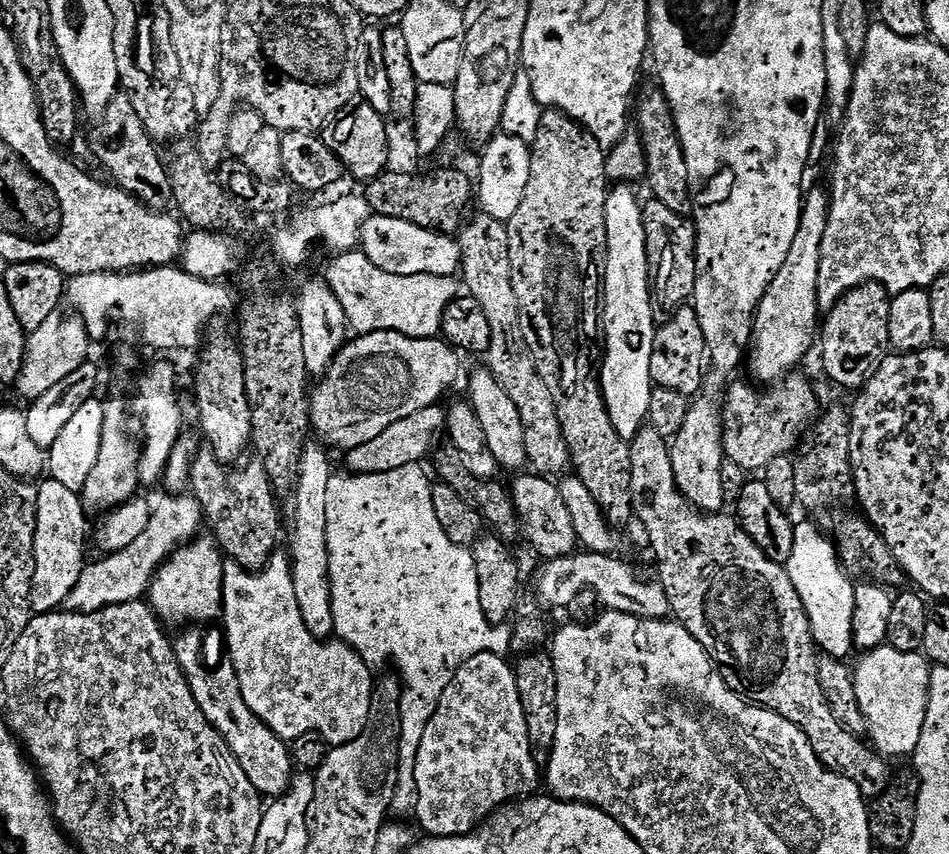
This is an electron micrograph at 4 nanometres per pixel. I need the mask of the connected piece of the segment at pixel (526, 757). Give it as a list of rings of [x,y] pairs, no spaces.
[[[483,652],[467,660],[457,670],[446,694],[442,694],[442,702],[438,702],[438,710],[434,710],[434,718],[430,718],[426,734],[422,734],[416,755],[419,803],[414,811],[429,837],[467,836],[475,832],[497,808],[531,797],[537,791],[540,776],[542,780],[542,772],[536,769],[536,760],[532,757],[534,743],[519,697],[516,674],[513,665],[508,665],[504,659],[503,655]]]

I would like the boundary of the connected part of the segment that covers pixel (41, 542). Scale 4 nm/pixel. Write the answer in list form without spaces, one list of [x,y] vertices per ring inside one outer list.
[[[51,478],[45,479],[45,484],[42,483],[39,485],[38,488],[38,502],[36,503],[36,541],[34,542],[34,554],[36,555],[36,569],[34,570],[34,578],[32,579],[32,599],[30,601],[32,605],[32,611],[36,614],[43,614],[45,612],[53,611],[54,609],[57,609],[60,605],[63,605],[65,598],[70,594],[70,590],[74,590],[74,586],[79,582],[80,575],[86,571],[86,559],[84,560],[84,531],[87,530],[88,524],[86,521],[84,521],[84,511],[86,511],[85,505],[82,503],[81,497],[77,495],[77,493],[71,492],[70,490],[66,490],[66,486],[62,486],[60,483],[58,483],[57,480],[53,480]]]

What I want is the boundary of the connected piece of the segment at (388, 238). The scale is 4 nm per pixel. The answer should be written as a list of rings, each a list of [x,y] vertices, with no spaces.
[[[369,215],[366,231],[361,233],[362,250],[378,268],[391,274],[410,276],[420,272],[432,275],[453,276],[463,265],[463,255],[457,237],[428,229],[402,217]]]

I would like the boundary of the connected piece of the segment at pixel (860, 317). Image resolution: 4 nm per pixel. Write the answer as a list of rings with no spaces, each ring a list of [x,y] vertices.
[[[865,285],[863,288],[854,288],[836,304],[831,312],[827,313],[826,323],[822,328],[822,344],[824,340],[824,372],[836,384],[844,388],[863,386],[867,383],[874,369],[885,359],[886,350],[889,347],[888,338],[888,315],[889,301],[886,299],[886,292],[879,285]]]

